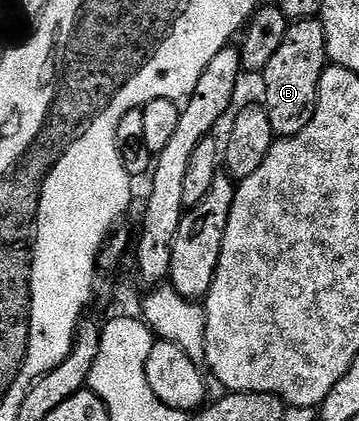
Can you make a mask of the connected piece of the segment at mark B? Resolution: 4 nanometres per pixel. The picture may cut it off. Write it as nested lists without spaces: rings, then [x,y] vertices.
[[[307,18],[304,22],[293,22],[286,32],[286,40],[270,64],[262,71],[264,99],[262,105],[270,116],[270,128],[277,139],[293,138],[310,124],[318,100],[318,88],[329,65],[326,36],[323,22]]]

